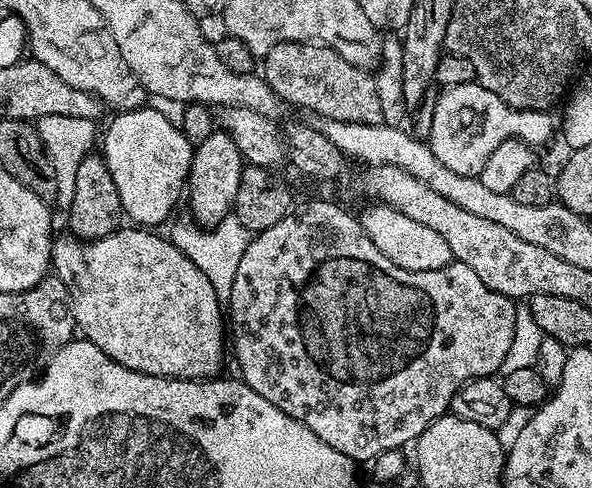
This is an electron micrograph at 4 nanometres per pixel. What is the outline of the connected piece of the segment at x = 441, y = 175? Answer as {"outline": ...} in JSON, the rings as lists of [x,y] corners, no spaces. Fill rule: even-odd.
{"outline":[[[323,119],[320,123],[324,137],[328,137],[328,141],[332,141],[332,145],[336,145],[343,156],[350,158],[351,155],[354,159],[363,159],[363,164],[366,165],[392,165],[404,169],[412,177],[436,189],[440,197],[460,205],[460,209],[468,209],[468,213],[472,213],[474,207],[480,207],[480,203],[472,199],[472,180],[475,176],[452,173],[450,169],[440,165],[440,161],[436,161],[432,149],[421,138],[415,137],[409,130],[406,132],[401,129],[398,125],[356,125],[331,119]]]}

